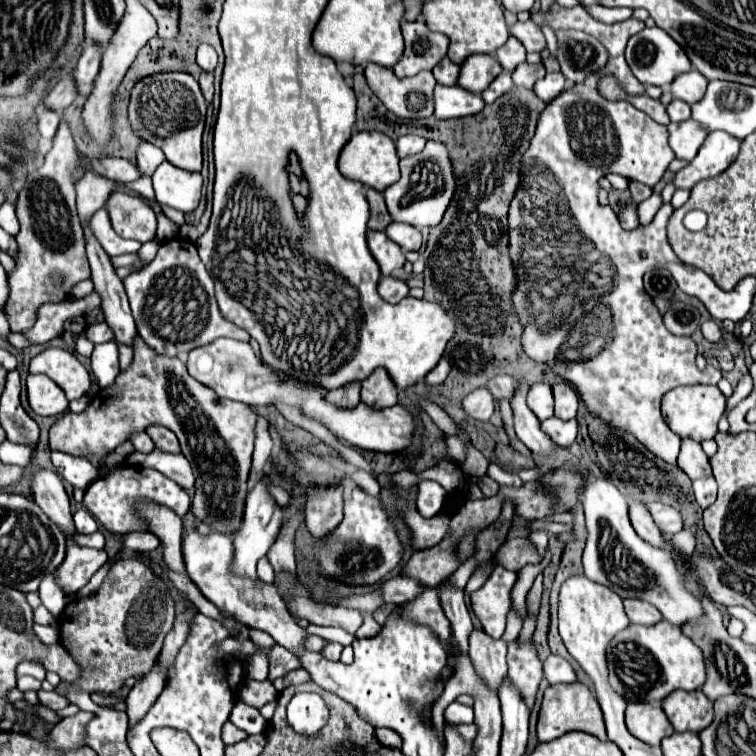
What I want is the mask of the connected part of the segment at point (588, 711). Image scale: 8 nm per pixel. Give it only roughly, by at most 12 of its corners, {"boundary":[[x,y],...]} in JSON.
{"boundary":[[582,683],[550,685],[538,739],[584,731],[606,741],[602,709]]}

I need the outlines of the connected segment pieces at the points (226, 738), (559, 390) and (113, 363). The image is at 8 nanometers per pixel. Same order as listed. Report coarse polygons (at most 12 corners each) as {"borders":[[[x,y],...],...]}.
{"borders":[[[230,721],[222,727],[226,745],[238,743],[248,735]],[[556,383],[554,415],[574,419],[578,395],[570,383]],[[116,341],[96,345],[90,359],[102,389],[120,373]]]}

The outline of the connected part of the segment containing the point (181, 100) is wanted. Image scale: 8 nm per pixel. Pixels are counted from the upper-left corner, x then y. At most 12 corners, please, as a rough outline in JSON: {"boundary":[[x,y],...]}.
{"boundary":[[190,73],[136,81],[134,133],[202,169],[206,101]]}

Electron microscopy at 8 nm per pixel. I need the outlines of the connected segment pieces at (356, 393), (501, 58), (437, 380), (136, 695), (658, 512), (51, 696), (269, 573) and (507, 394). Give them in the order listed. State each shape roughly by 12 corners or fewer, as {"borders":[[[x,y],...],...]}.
{"borders":[[[360,381],[328,391],[328,401],[338,407],[360,403]],[[516,37],[496,51],[504,71],[526,61],[526,49]],[[442,357],[426,377],[426,385],[440,385],[450,371]],[[158,667],[146,673],[126,697],[130,727],[148,713],[164,689]],[[648,503],[662,533],[684,529],[682,513],[664,503]],[[38,691],[42,705],[60,711],[68,705],[64,695],[56,691]],[[266,557],[258,561],[258,577],[264,583],[274,581],[272,565]],[[510,375],[490,379],[486,387],[496,401],[510,401],[518,379]]]}

